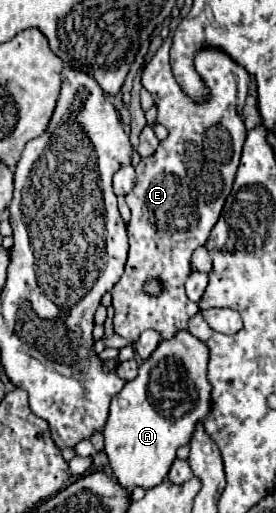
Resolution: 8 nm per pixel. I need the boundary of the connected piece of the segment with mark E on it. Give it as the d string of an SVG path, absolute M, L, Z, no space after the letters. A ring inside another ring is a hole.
M167 39L143 69L143 87L153 95L157 123L167 127L169 137L159 143L151 157L141 159L135 167L137 183L125 197L131 209L131 221L127 225L129 259L123 277L111 293L115 333L129 343L135 343L147 329L155 329L163 339L171 339L175 333L187 329L189 319L199 311L197 303L185 295L185 279L191 275L191 255L207 243L221 215L247 135L237 113L237 71L239 65L233 59L213 49L213 87L209 87L209 103L201 103L193 101L177 85L169 63ZM151 279L161 281L163 289L159 295L145 291Z

